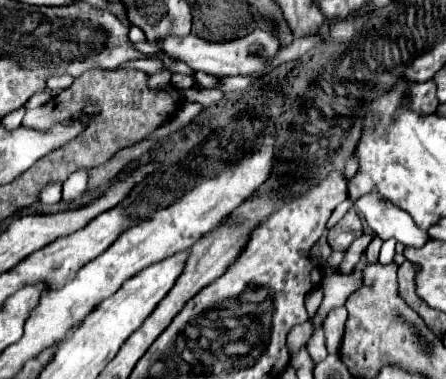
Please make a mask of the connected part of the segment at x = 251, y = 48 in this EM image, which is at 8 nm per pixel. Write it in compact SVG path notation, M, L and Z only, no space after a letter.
M255 30L249 36L241 40L231 40L231 42L207 42L193 34L185 38L165 36L159 40L159 46L167 56L185 62L191 70L203 70L211 76L235 76L235 74L259 72L263 70L269 54L275 54L279 50L279 42L269 32L263 32L263 30Z

